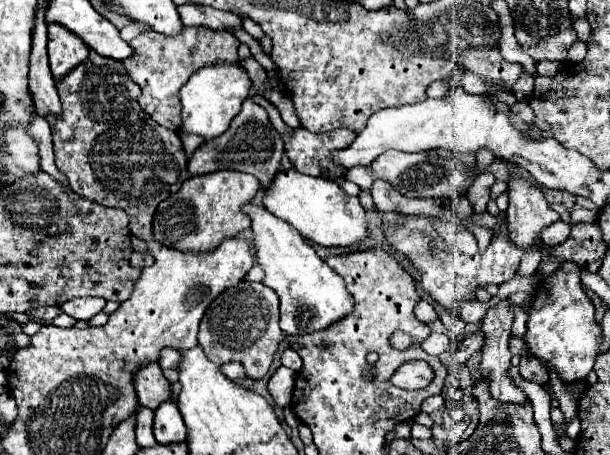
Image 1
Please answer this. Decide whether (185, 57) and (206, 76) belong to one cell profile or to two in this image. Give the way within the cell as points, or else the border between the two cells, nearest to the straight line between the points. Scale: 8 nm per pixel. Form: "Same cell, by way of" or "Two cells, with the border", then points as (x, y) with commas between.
Two cells, with the border (180, 132), (182, 127), (180, 90), (191, 78), (191, 75), (196, 73), (201, 67), (214, 65), (215, 63), (239, 62)

